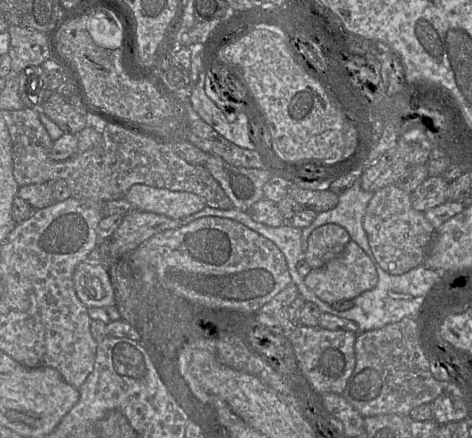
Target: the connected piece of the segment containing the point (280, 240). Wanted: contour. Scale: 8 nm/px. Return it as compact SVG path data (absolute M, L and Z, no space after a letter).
M206 206L201 211L182 218L182 226L206 216L217 216L238 221L272 241L284 255L292 282L297 286L299 294L306 301L316 304L323 313L332 315L334 315L334 311L342 313L342 311L334 309L330 304L317 297L316 294L307 287L304 278L297 271L297 263L305 258L305 252L302 250L301 242L303 228L294 227L292 225L271 227L254 221L247 211L240 211L234 207L228 210L221 210L210 206Z

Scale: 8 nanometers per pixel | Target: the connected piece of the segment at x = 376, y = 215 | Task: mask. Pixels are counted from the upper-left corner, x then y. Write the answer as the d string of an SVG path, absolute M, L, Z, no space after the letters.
M396 184L387 185L374 192L366 208L363 227L377 263L391 275L402 275L422 265L435 234L435 228L426 219L424 212L412 207L411 193Z

